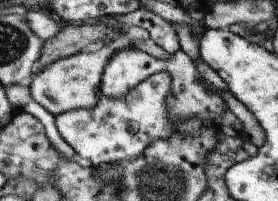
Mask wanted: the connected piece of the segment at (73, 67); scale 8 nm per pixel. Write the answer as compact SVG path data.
M131 26L128 32L123 31L123 34L114 37L104 45L82 51L68 58L55 60L47 68L43 68L37 74L33 75L32 82L29 86L30 93L54 117L69 110L77 110L77 108L93 108L102 96L101 80L103 78L103 70L109 64L109 60L117 52L121 52L121 50L134 48L139 40L145 42L145 40L149 39L149 32L145 28Z

